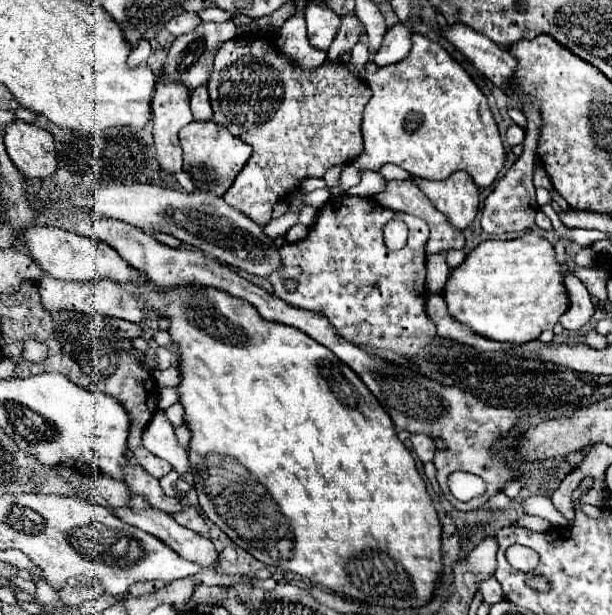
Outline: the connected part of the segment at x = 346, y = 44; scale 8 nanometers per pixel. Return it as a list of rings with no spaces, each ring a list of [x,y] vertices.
[[[342,16],[342,24],[338,30],[338,36],[334,44],[328,50],[328,60],[336,62],[340,60],[346,52],[352,50],[352,46],[360,40],[360,28],[358,28],[358,18],[356,16]]]

